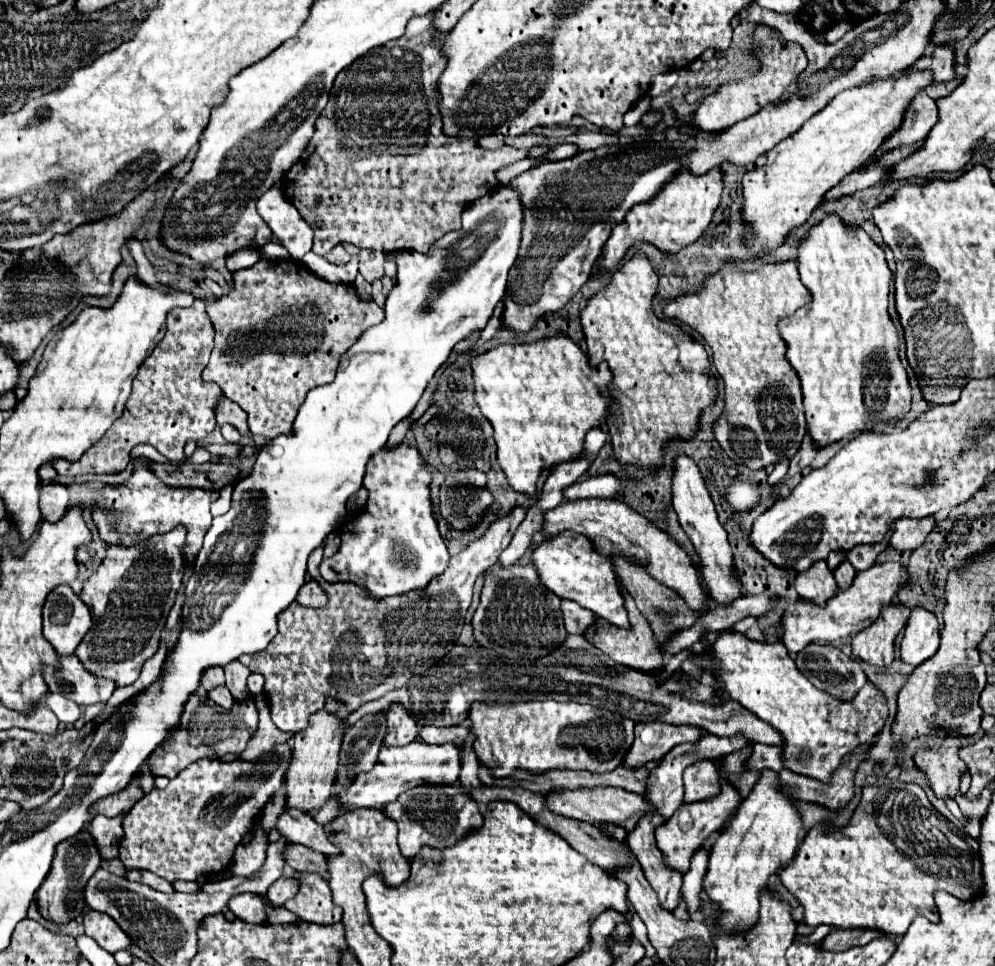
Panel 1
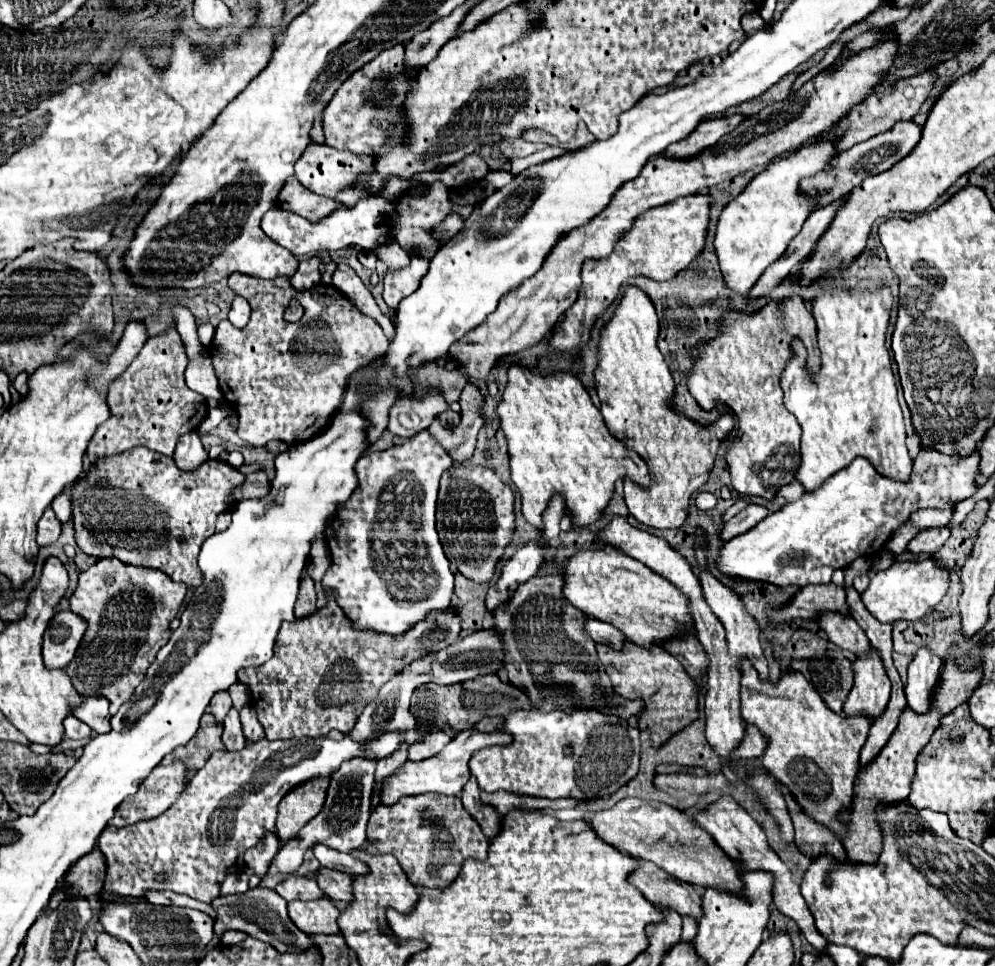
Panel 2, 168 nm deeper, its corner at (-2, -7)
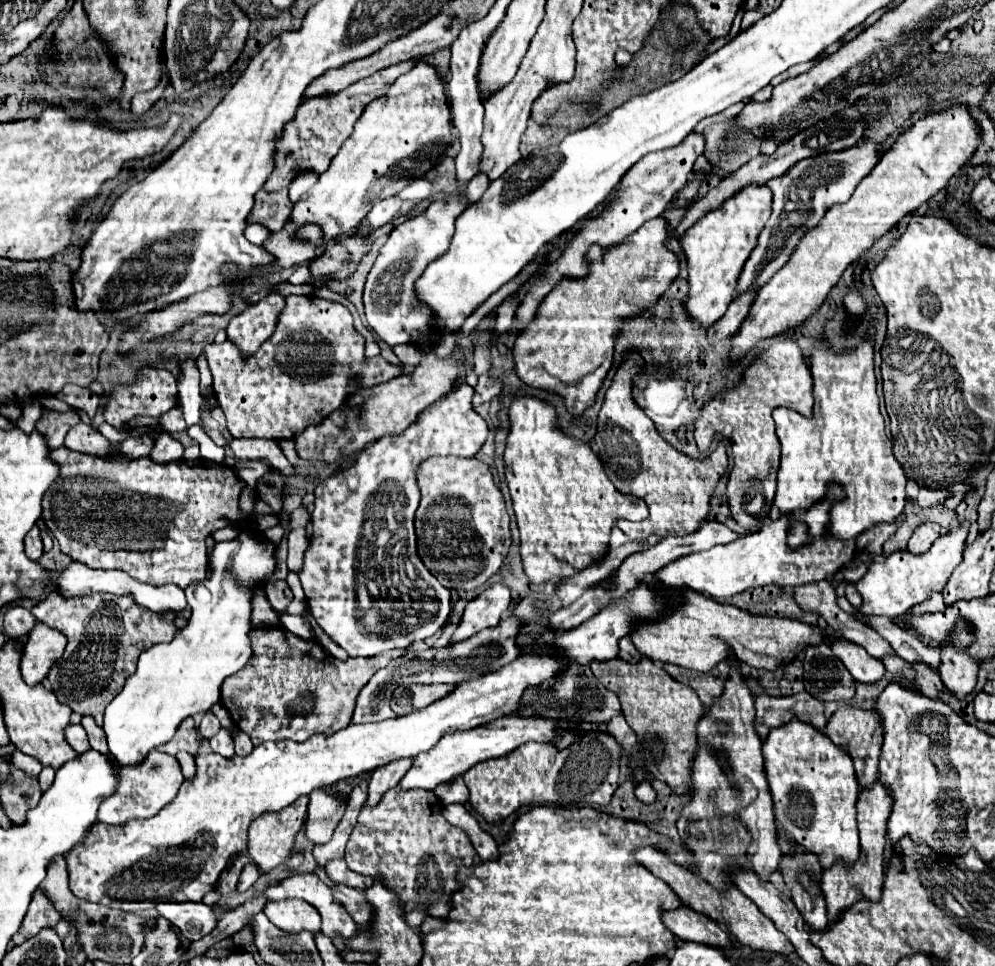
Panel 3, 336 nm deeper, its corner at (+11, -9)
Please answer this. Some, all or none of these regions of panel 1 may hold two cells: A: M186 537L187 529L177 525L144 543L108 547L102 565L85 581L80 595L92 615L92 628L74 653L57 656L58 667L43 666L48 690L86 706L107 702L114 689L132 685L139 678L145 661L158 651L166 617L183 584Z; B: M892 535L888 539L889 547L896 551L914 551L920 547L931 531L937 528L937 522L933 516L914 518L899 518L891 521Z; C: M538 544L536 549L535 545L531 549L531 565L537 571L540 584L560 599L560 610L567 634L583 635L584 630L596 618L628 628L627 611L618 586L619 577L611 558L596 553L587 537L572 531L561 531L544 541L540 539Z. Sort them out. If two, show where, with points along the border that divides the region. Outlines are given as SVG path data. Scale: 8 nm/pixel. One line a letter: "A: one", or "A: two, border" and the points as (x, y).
A: two, border (74, 652), (88, 670), (98, 676), (110, 679), (116, 687)
B: one
C: two, border (560, 600), (562, 598), (573, 600), (581, 606), (588, 608), (597, 617)

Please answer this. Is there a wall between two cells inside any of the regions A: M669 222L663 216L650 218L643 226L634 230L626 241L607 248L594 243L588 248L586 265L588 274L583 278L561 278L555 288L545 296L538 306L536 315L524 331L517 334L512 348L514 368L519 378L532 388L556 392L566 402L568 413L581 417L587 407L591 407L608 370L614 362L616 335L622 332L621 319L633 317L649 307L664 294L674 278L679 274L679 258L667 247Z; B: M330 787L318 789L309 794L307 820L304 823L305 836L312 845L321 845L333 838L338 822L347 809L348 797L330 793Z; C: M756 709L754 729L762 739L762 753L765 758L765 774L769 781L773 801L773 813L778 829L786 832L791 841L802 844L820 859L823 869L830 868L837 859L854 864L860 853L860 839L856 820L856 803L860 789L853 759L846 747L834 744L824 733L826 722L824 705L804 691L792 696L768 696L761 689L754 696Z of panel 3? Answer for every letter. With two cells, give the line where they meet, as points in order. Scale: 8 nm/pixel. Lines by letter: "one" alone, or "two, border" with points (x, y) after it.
A: one
B: one
C: two, border (823, 731), (794, 715), (786, 722), (772, 726), (763, 740)

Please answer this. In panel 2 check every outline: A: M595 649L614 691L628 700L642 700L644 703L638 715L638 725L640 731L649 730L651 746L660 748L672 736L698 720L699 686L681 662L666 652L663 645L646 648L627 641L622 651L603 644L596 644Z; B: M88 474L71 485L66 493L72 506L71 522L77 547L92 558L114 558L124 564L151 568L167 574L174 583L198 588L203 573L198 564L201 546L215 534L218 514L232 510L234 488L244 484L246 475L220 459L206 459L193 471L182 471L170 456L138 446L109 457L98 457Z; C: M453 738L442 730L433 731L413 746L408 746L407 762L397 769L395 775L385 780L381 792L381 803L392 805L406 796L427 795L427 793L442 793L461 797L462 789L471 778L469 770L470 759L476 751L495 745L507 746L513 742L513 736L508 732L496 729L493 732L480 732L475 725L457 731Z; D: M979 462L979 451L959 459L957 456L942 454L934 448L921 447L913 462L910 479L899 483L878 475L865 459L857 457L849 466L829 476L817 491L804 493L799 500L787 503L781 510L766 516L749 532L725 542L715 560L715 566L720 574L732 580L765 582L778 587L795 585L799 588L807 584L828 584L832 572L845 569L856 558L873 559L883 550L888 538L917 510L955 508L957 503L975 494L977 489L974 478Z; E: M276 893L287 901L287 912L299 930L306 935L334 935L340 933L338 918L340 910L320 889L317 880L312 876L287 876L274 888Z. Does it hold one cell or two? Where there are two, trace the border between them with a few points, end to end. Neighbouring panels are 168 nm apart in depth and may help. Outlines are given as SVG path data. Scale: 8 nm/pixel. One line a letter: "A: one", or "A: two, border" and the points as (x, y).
A: one
B: one
C: two, border (450, 738), (448, 743), (438, 753), (423, 759), (407, 761)
D: one
E: two, border (328, 899), (326, 897), (309, 900), (293, 899), (287, 902)

